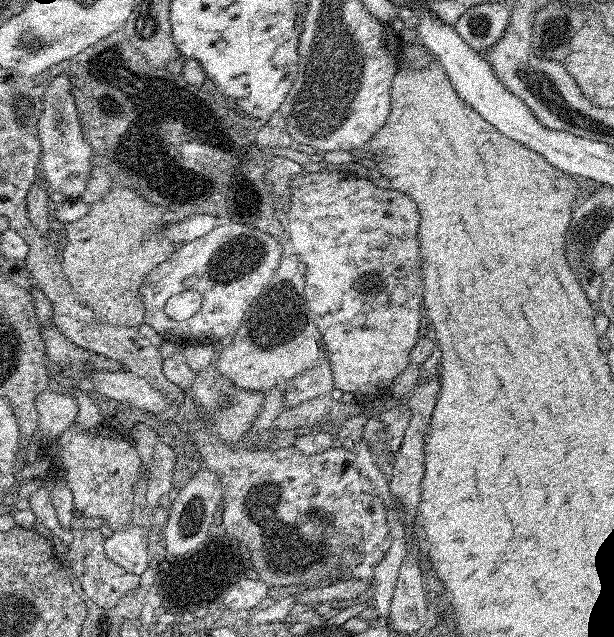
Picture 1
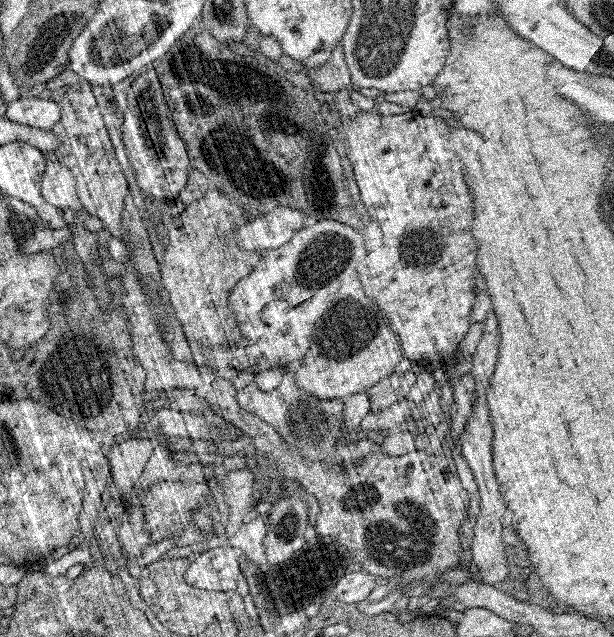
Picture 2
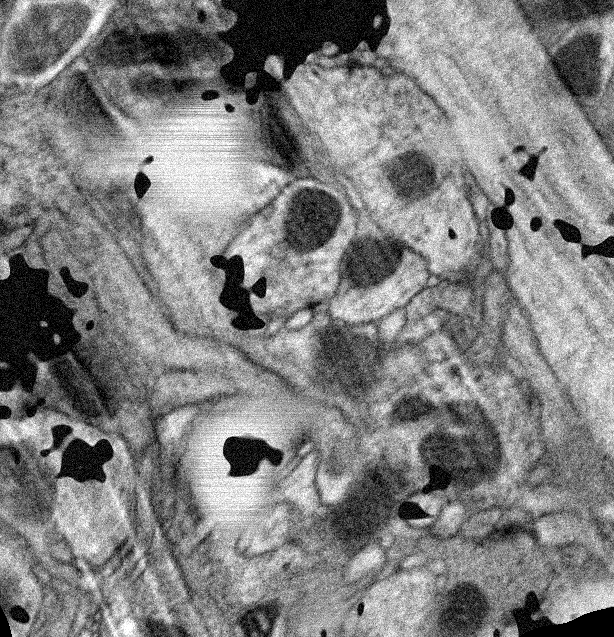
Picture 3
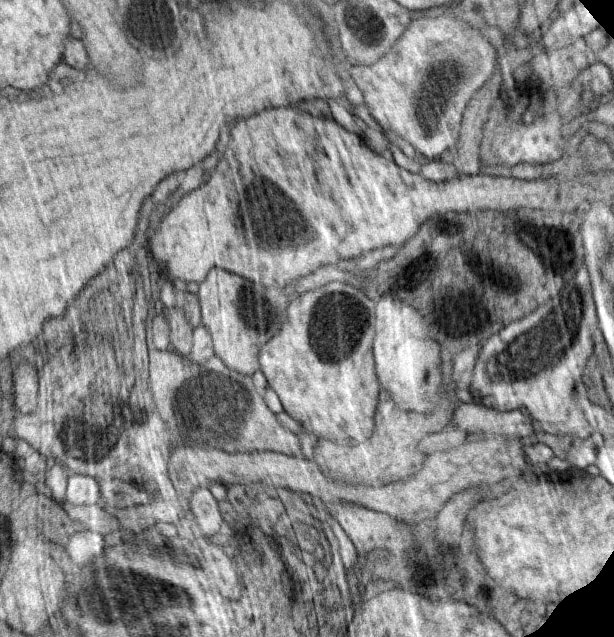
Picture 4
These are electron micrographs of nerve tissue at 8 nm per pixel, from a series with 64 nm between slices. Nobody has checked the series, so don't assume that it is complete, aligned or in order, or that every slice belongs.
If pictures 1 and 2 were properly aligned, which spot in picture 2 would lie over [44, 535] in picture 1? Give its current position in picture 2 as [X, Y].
[121, 575]

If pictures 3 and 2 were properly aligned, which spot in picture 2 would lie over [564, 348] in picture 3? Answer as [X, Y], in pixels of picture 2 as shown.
[515, 470]

